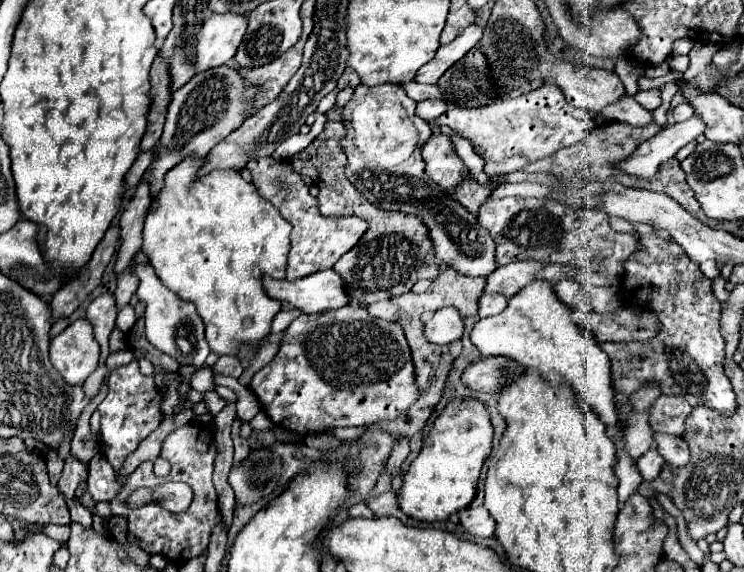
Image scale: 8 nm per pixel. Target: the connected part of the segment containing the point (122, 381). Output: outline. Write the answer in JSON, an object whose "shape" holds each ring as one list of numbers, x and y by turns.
{"shape":[[136,361,124,365,124,367,118,367,110,373,108,395,98,405,98,411,102,415,100,451,116,471,122,467,124,459,140,445,140,441,158,429,158,425,162,421,160,403,162,403,162,391,156,387,154,377,144,377,140,373]]}

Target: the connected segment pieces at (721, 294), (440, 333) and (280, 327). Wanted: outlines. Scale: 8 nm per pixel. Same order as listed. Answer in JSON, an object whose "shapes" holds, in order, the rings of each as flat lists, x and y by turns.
{"shapes":[[[718,275,714,281,712,281,712,289,714,289,714,295,716,295,716,299,720,299,720,303,724,303,726,299,728,299,728,291,726,291,726,279,722,277,722,275]],[[444,307,434,313,432,319,424,323,424,335,430,343,450,345,464,333,464,321,454,307]],[[299,309,280,311,272,321,271,333,279,333,284,331,289,326,289,324,301,314,302,311]]]}

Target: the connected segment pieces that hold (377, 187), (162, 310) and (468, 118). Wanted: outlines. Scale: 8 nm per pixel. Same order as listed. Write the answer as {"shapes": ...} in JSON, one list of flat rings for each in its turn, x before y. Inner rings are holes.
{"shapes":[[[360,83,354,89,352,99,342,109,346,135,340,139,340,147,348,159,344,167,346,179,380,209,418,215,430,229,434,253,442,263,462,275,488,277,496,271,494,241,466,207,446,197,440,187,426,177,420,151,422,143,432,135,432,129,430,123,416,117,414,107,416,101,412,101,400,85,382,83,378,87,366,87]],[[136,265,134,271,136,271,138,279,140,279,140,287,138,287,136,295,138,295,140,301,146,301,146,315,144,315,144,319,146,319,146,339,156,349,160,349,162,353,174,357,180,365,192,365,192,367,200,369,204,365,208,353,210,353,210,347,208,347,208,343,204,339,204,323,202,323,200,315,196,313,196,307,192,303,182,301,178,295,174,295,170,289,166,289,164,283,156,277,152,265],[180,327,186,327,194,335,194,351,192,351,192,355,184,355,176,345,176,337,178,337]],[[544,83,540,89,524,93,520,97,504,99,502,103,474,109,452,107,436,119,436,125,446,125,454,133,476,145,478,155,484,161,504,161,512,155,522,155,528,161,538,161,562,147,570,147,582,141,594,127,594,115,570,105,564,99,560,87]]]}

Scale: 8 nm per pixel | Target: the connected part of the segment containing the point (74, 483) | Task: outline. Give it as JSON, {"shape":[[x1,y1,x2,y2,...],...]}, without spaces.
{"shape":[[68,455,64,461,64,469,62,475,58,479,58,489,64,495,66,501,70,501,74,497,76,487,88,477,88,469,84,465,80,465,80,461,72,455]]}

